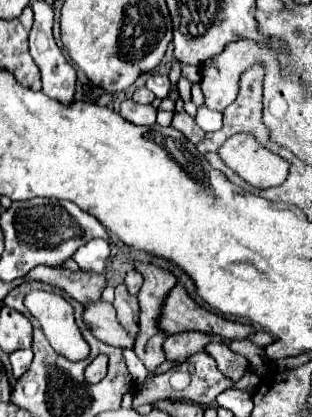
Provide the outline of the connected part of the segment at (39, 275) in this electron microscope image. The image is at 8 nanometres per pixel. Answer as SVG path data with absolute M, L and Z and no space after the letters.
M36 266L26 276L26 282L44 282L54 288L64 290L74 300L82 302L96 302L100 300L106 287L105 274L88 274L88 272L70 272L66 268L50 268L50 266Z

